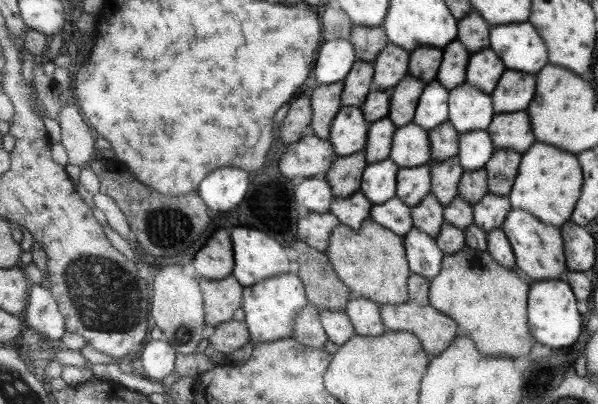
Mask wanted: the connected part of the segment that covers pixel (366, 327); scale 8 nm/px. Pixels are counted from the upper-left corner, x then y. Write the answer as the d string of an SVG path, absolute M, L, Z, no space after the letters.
M362 295L352 298L346 313L351 317L358 335L379 336L387 330L382 319L381 304Z

